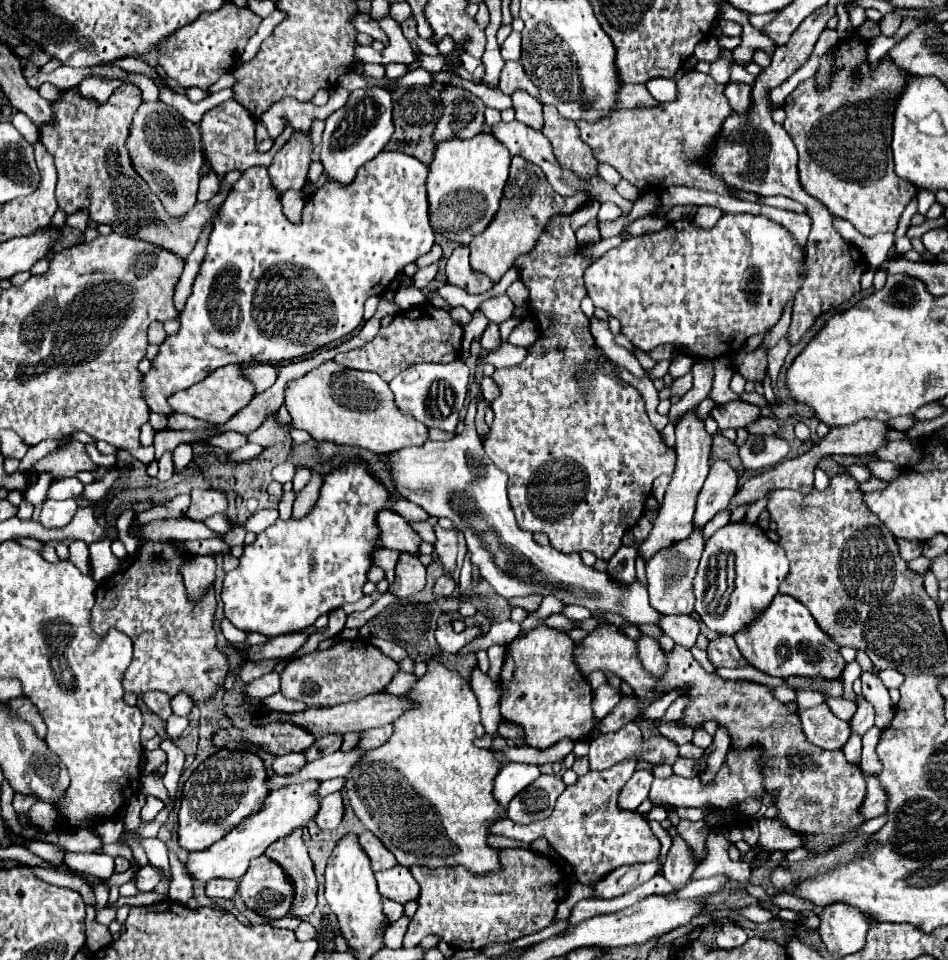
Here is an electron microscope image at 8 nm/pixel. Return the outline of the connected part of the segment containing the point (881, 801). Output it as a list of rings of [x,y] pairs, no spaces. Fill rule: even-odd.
[[[862,771],[862,777],[866,779],[866,795],[858,809],[858,815],[868,821],[886,811],[886,797],[882,795],[882,787],[878,787],[878,779],[866,771]]]

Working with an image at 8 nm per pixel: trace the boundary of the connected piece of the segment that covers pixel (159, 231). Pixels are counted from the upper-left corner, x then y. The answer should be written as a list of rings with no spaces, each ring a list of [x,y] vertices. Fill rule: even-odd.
[[[132,83],[120,85],[106,103],[82,97],[78,87],[62,91],[60,97],[52,103],[54,119],[40,127],[40,141],[54,157],[58,169],[58,209],[62,209],[66,215],[72,215],[78,209],[88,209],[90,221],[96,225],[110,225],[120,235],[148,241],[186,259],[194,249],[202,225],[212,217],[212,209],[218,209],[222,199],[226,199],[230,187],[222,187],[206,203],[196,203],[182,223],[170,219],[160,199],[134,171],[130,153],[126,149],[132,117],[138,107],[140,89]]]

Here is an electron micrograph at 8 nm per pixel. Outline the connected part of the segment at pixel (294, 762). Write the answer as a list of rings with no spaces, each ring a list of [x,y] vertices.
[[[288,753],[276,757],[271,768],[276,774],[288,775],[300,771],[304,765],[306,765],[306,757],[304,757],[304,753]]]

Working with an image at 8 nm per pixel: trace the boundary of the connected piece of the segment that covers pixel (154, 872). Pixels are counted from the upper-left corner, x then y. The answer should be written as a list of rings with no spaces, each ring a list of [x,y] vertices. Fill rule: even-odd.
[[[154,865],[142,867],[136,875],[138,877],[138,889],[140,891],[152,891],[160,883],[162,875],[164,875],[164,869],[160,869],[160,867],[154,867]]]

